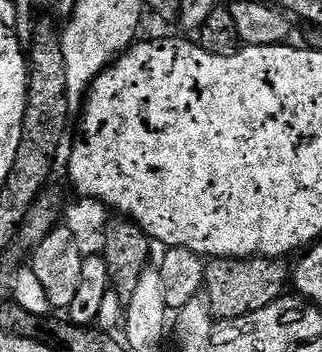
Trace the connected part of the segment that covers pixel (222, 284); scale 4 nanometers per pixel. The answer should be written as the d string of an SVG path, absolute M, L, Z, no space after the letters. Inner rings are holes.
M215 258L203 273L205 299L216 321L232 320L253 314L284 295L289 288L289 268L279 258Z

